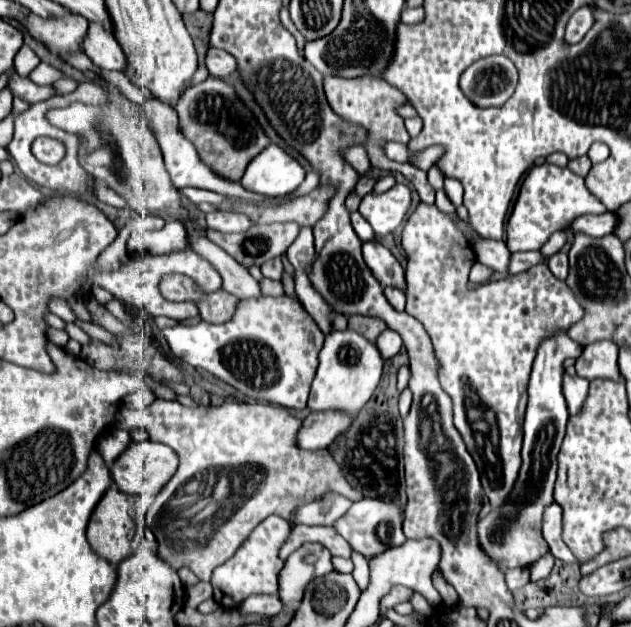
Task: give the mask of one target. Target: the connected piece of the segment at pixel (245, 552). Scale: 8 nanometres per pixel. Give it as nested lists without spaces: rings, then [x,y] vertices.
[[[269,516],[265,518],[249,536],[249,540],[227,560],[221,564],[217,570],[213,570],[213,598],[217,604],[225,608],[237,608],[247,596],[265,592],[265,594],[275,594],[277,592],[277,578],[283,568],[283,560],[279,558],[279,548],[281,544],[289,538],[291,534],[291,524],[283,520],[281,516]]]

